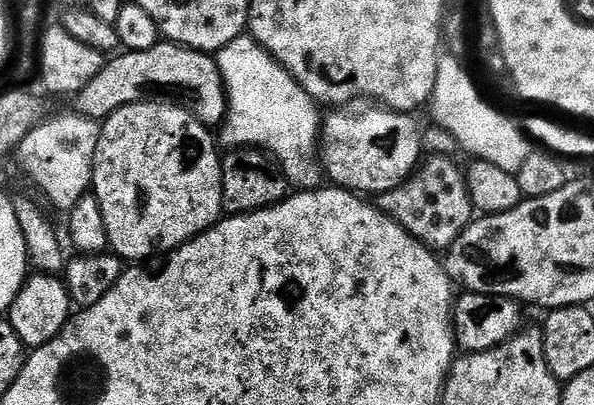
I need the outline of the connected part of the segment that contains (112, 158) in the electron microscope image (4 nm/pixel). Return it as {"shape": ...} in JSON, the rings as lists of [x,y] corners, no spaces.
{"shape":[[[141,98],[133,100],[131,104],[124,104],[116,112],[109,116],[100,124],[100,137],[98,146],[94,154],[92,163],[92,187],[98,202],[101,204],[101,212],[105,218],[105,230],[108,232],[108,243],[111,249],[118,253],[125,261],[140,262],[143,256],[148,256],[151,252],[160,252],[163,248],[175,250],[180,245],[185,244],[192,237],[200,232],[205,232],[211,228],[217,220],[221,219],[225,211],[224,202],[224,165],[222,163],[221,149],[216,149],[216,140],[212,137],[213,129],[205,124],[191,107],[183,108],[180,104],[175,104],[172,100],[147,100]]]}

